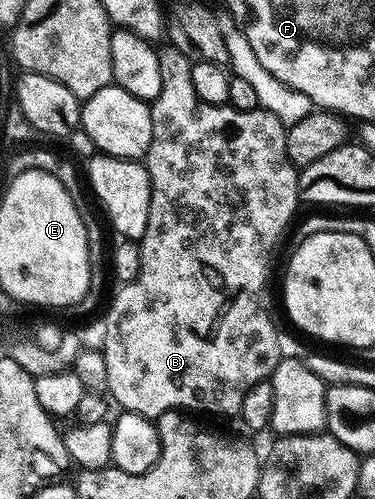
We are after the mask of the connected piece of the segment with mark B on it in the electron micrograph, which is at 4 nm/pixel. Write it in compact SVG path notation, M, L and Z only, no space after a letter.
M173 46L164 47L159 51L160 58L160 94L150 104L150 113L152 114L152 142L150 143L150 151L144 157L144 163L148 174L150 175L150 205L148 206L148 226L144 230L140 247L142 250L142 261L140 262L140 270L138 277L131 284L121 285L117 290L118 293L110 300L110 309L106 312L106 333L102 336L100 349L104 356L104 362L107 363L107 384L109 395L112 397L115 405L119 404L119 409L135 412L141 416L157 418L163 416L165 412L173 412L175 410L191 410L195 408L198 412L219 412L222 416L230 416L241 413L242 403L244 402L244 394L248 394L248 390L253 384L258 384L261 380L270 380L273 372L277 368L278 361L284 356L284 351L278 345L278 332L274 329L274 320L270 317L270 312L266 309L266 279L270 276L270 255L274 252L274 247L278 244L278 239L286 232L286 227L290 224L290 219L294 216L294 211L300 205L300 197L298 194L298 174L299 169L294 167L293 162L288 158L288 150L286 149L286 129L287 125L280 122L280 118L276 118L276 114L266 112L263 108L253 108L250 112L244 110L236 110L229 106L221 104L209 104L204 102L196 94L196 90L192 86L192 74L190 73L190 65L192 63L189 56L185 56L179 48Z

